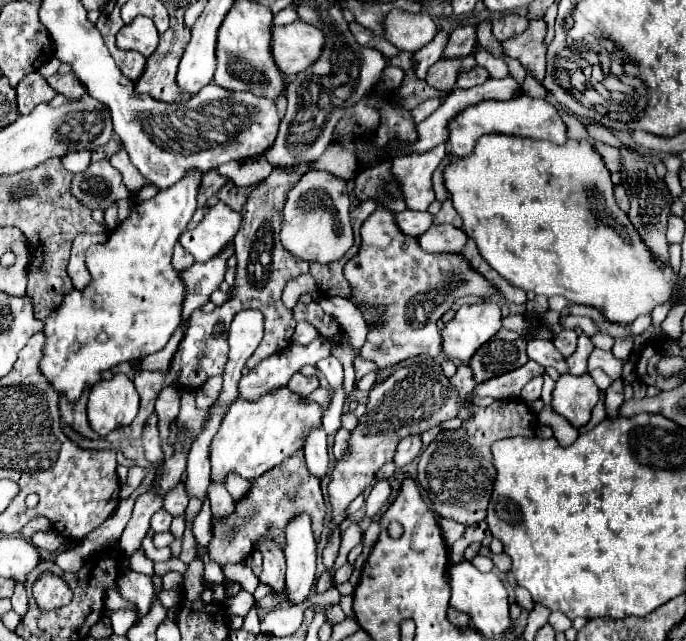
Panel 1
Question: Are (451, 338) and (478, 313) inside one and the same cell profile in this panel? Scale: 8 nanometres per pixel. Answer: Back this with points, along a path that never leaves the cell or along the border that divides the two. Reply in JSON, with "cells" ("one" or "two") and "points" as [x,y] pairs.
{"cells":"one","points":[[462,324]]}

